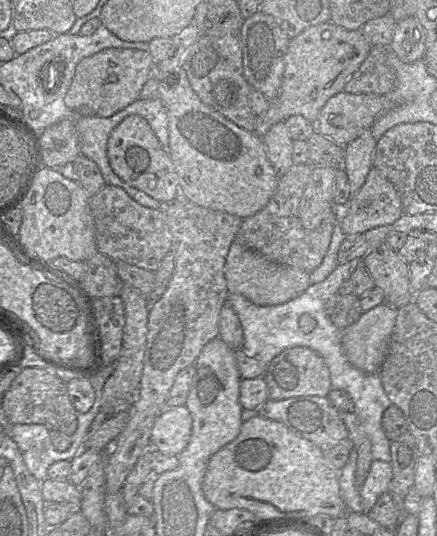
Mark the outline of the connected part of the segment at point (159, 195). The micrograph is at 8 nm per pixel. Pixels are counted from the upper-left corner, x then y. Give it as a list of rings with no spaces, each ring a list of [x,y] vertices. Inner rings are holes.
[[[138,115],[123,119],[110,133],[107,156],[114,173],[130,187],[159,202],[172,202],[180,195],[180,185],[169,152],[164,150],[149,123]]]

